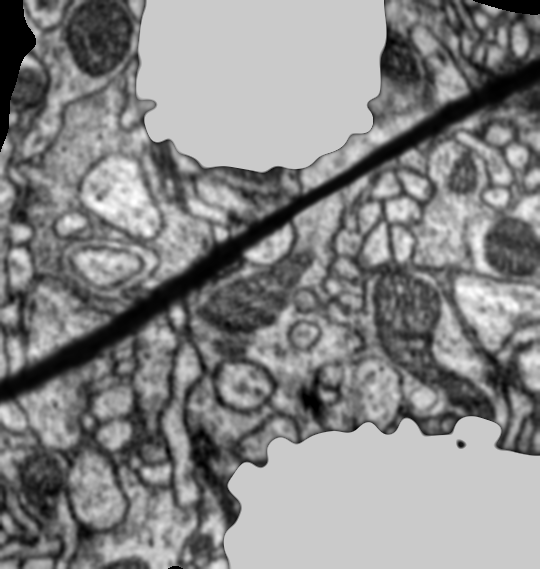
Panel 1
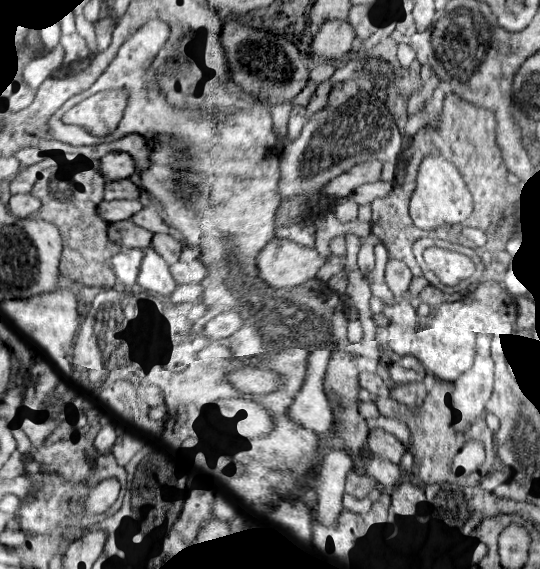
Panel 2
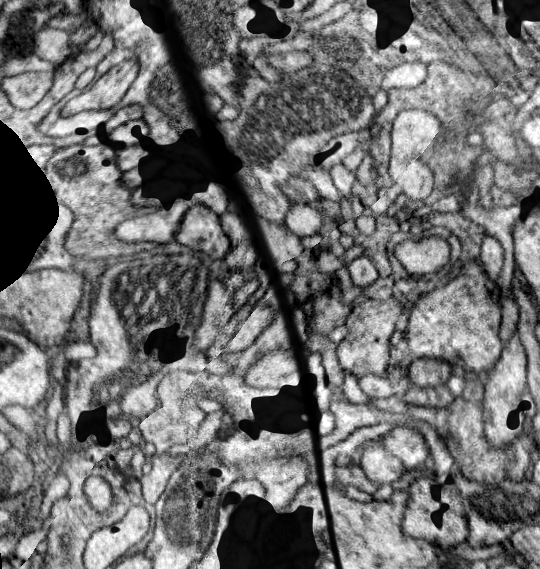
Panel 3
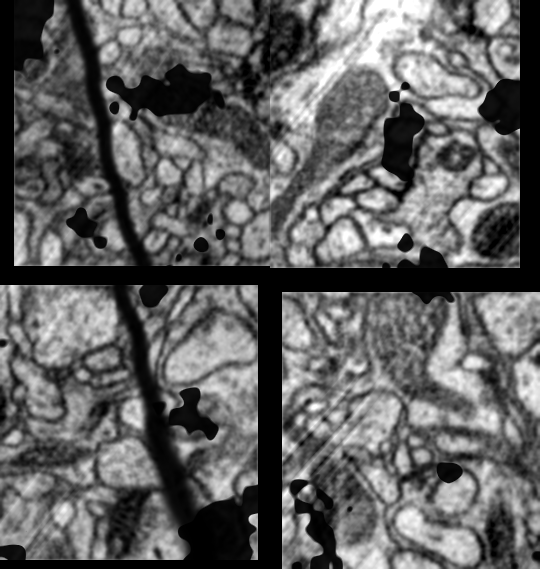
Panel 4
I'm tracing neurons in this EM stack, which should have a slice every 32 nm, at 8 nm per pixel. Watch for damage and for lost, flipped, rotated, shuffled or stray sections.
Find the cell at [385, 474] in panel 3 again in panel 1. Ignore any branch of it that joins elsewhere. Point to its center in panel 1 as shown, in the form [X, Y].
[111, 437]

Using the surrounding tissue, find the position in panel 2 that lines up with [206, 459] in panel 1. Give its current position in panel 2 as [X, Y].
[302, 486]

